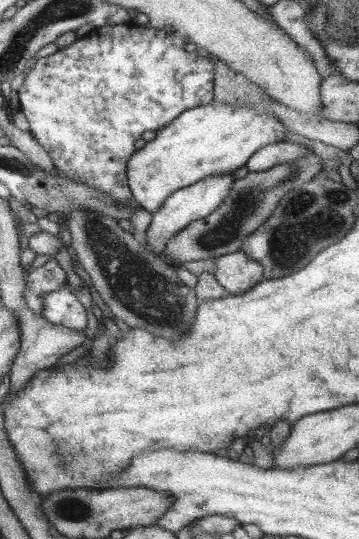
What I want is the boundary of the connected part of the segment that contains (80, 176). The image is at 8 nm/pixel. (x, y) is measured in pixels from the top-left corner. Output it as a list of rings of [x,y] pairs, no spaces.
[[[130,21],[121,25],[105,25],[94,28],[88,35],[76,39],[71,45],[59,48],[55,53],[47,57],[41,57],[33,61],[30,73],[27,74],[25,82],[21,85],[17,96],[20,98],[19,111],[25,114],[30,124],[30,133],[33,138],[51,155],[56,167],[71,181],[85,183],[95,189],[103,189],[103,194],[114,198],[119,204],[129,204],[134,201],[133,193],[127,184],[127,161],[137,151],[135,141],[142,139],[143,133],[147,131],[157,132],[163,127],[171,124],[171,121],[186,109],[210,105],[214,101],[214,61],[209,57],[199,56],[197,48],[191,47],[184,37],[178,33],[169,34],[165,30],[155,29],[148,25],[139,25]]]

